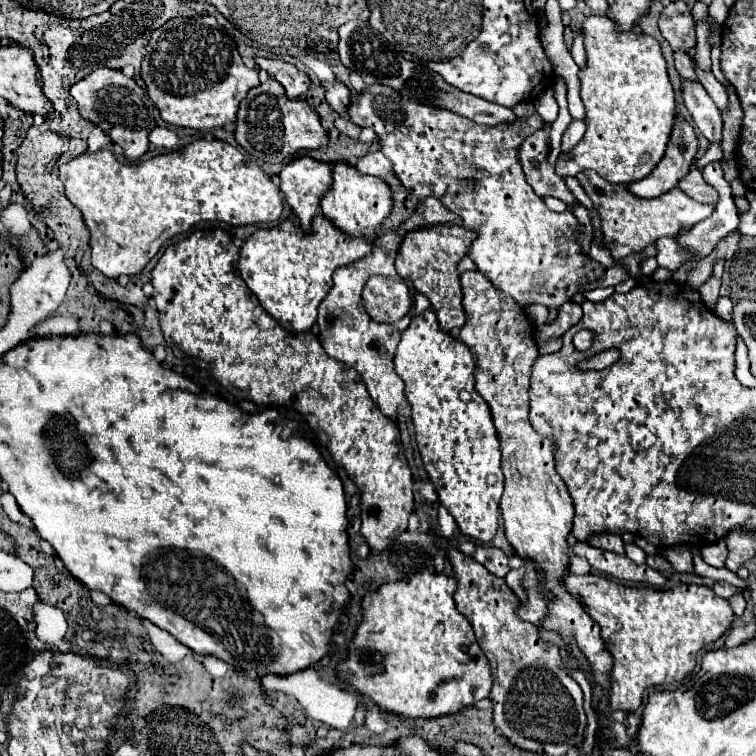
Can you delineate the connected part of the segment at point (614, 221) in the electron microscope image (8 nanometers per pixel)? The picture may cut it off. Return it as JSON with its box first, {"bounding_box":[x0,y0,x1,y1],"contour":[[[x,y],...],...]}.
{"bounding_box":[577,170,713,286],"contour":[[[593,170],[579,172],[577,180],[583,186],[583,190],[587,192],[587,196],[593,200],[595,210],[599,212],[601,228],[603,228],[603,244],[611,250],[611,256],[613,256],[613,266],[607,270],[605,280],[601,280],[601,284],[595,284],[595,286],[615,286],[621,280],[627,280],[629,274],[627,274],[627,268],[621,264],[623,258],[627,258],[629,254],[643,252],[645,246],[655,244],[655,240],[659,240],[663,236],[675,238],[683,232],[689,232],[697,222],[705,220],[707,216],[713,214],[713,206],[695,202],[679,188],[669,190],[665,196],[645,200],[645,198],[633,196],[621,184],[609,184]]]}

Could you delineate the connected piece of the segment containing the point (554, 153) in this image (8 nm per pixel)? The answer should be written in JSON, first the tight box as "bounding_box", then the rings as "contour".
{"bounding_box":[519,76,577,206],"contour":[[[557,76],[555,82],[553,82],[553,92],[555,92],[555,100],[559,104],[559,116],[557,120],[553,122],[551,128],[543,128],[531,136],[525,138],[525,142],[521,144],[519,148],[519,162],[523,166],[523,172],[525,172],[525,178],[527,182],[531,184],[531,188],[539,194],[539,196],[555,196],[559,200],[563,200],[567,206],[573,206],[577,200],[573,198],[573,194],[569,192],[569,188],[565,186],[563,178],[555,174],[555,162],[561,154],[561,134],[567,130],[567,126],[573,122],[569,110],[567,110],[567,84],[565,84],[565,78],[563,76]]]}

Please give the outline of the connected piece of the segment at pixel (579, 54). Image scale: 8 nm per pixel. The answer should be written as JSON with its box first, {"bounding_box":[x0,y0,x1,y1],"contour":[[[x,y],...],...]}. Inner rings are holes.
{"bounding_box":[571,32,587,68],"contour":[[[575,32],[575,42],[573,42],[573,48],[571,48],[571,56],[573,56],[573,60],[579,68],[585,68],[587,52],[585,52],[585,44],[583,44],[583,34],[579,34],[579,32]]]}

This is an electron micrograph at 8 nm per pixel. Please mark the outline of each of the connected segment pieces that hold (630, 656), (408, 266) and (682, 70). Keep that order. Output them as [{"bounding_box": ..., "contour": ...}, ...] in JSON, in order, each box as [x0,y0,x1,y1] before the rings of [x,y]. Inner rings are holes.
[{"bounding_box":[565,574,735,712],"contour":[[[577,574],[565,576],[565,588],[571,596],[581,600],[589,616],[601,626],[601,636],[605,642],[605,648],[613,656],[613,666],[609,672],[609,708],[611,710],[623,710],[633,712],[641,706],[643,692],[647,686],[665,684],[665,682],[679,682],[685,676],[691,674],[695,668],[695,654],[703,648],[713,644],[717,638],[721,638],[733,624],[735,614],[725,598],[719,598],[711,588],[707,586],[695,586],[695,584],[683,584],[671,590],[655,590],[655,588],[629,588],[623,584],[613,584],[597,574],[585,574],[575,578]]]},{"bounding_box":[395,224,475,332],"contour":[[[433,224],[433,226],[423,226],[415,228],[405,234],[395,268],[403,280],[409,280],[417,292],[425,294],[431,302],[433,312],[437,314],[439,326],[445,332],[451,332],[453,328],[461,328],[465,324],[465,314],[461,306],[461,284],[459,284],[459,272],[457,272],[457,262],[465,256],[469,244],[473,242],[475,232],[457,224]]]},{"bounding_box":[675,52,699,82],"contour":[[[675,52],[675,68],[677,68],[677,72],[679,72],[683,78],[687,78],[687,80],[691,80],[691,82],[699,82],[699,78],[697,78],[697,74],[695,74],[695,64],[693,64],[693,60],[691,60],[689,54],[685,54],[685,52]]]}]

